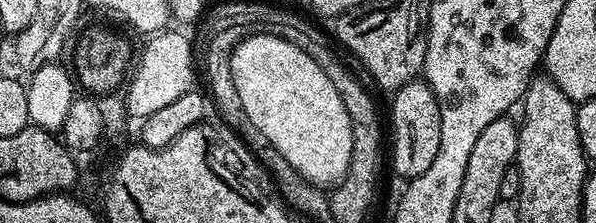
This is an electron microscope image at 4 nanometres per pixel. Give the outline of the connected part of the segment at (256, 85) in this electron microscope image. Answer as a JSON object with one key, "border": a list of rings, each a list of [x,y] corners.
{"border":[[[254,31],[243,36],[242,40],[234,46],[230,56],[232,67],[232,83],[236,83],[236,92],[240,95],[240,103],[244,103],[244,112],[248,119],[264,135],[266,144],[276,147],[292,167],[305,181],[319,187],[333,187],[350,172],[350,163],[354,159],[354,140],[352,139],[352,123],[348,111],[344,107],[344,99],[340,91],[320,71],[316,59],[300,47],[288,43],[277,32]]]}

